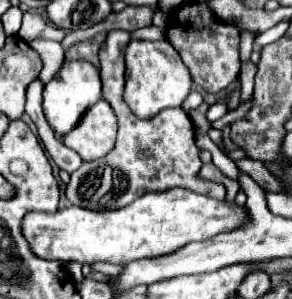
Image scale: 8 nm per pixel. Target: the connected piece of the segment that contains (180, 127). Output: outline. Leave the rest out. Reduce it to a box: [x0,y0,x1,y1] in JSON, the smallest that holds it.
[67,31,225,211]

